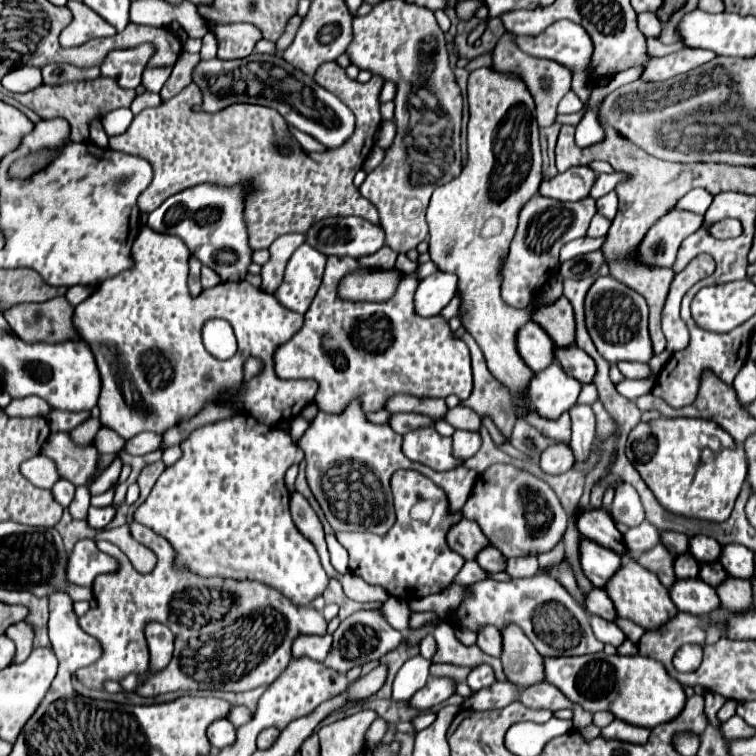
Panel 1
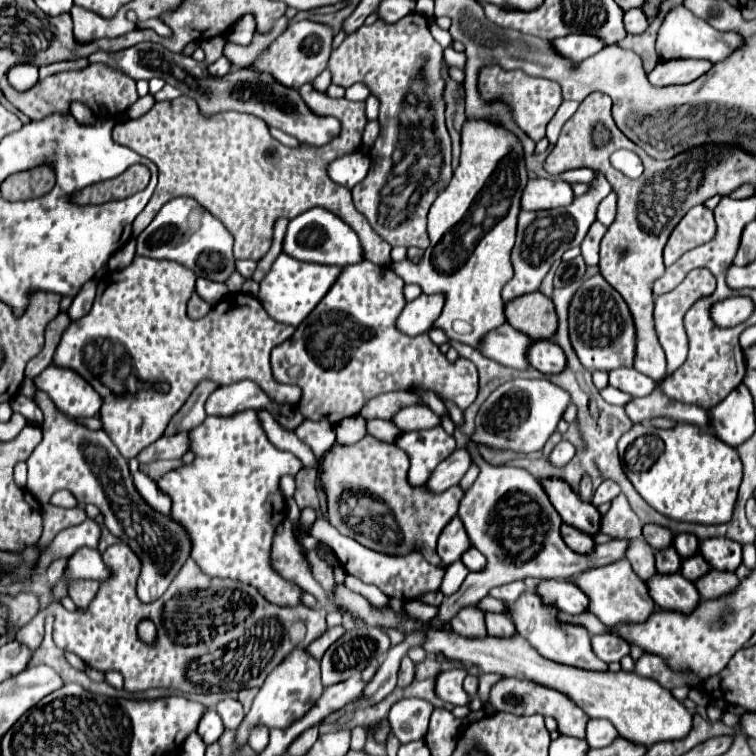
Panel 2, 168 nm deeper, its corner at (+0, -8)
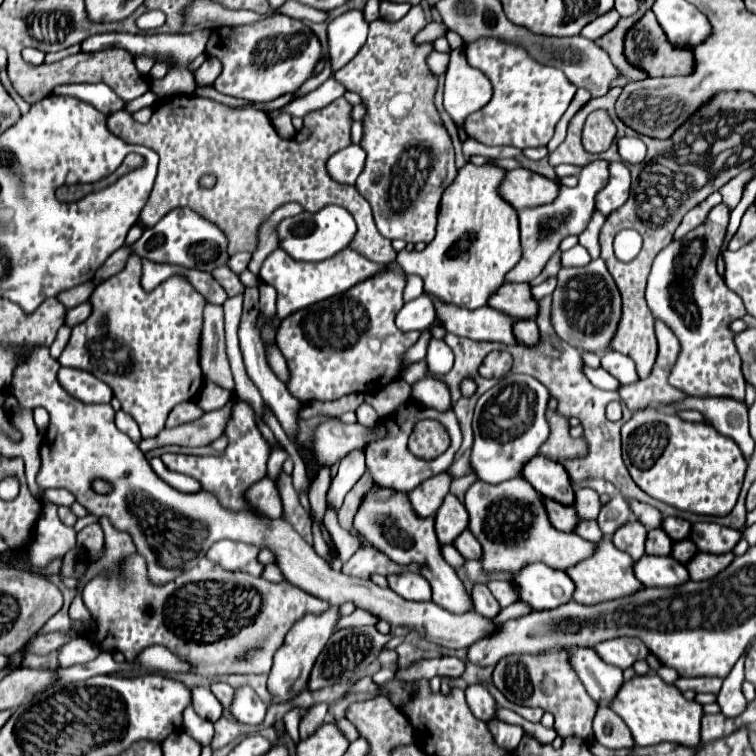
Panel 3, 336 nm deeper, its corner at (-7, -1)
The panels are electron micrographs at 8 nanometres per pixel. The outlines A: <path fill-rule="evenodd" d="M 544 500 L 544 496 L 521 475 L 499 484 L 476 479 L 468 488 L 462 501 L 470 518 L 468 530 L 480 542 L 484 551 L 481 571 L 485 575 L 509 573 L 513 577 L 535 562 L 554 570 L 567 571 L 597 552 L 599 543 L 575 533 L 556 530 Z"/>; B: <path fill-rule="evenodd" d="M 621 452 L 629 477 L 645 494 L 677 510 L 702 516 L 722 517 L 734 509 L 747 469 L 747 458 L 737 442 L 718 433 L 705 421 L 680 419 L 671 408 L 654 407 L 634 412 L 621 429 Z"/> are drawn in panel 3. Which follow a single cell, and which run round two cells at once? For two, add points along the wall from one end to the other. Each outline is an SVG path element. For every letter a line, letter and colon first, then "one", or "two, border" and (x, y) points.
A: one
B: one

